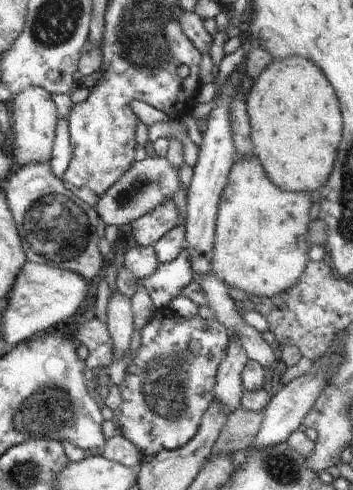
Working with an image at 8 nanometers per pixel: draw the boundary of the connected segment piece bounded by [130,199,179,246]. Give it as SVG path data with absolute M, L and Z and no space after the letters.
M166 199L155 209L130 223L132 234L142 246L157 243L169 230L176 226L179 212L172 199Z

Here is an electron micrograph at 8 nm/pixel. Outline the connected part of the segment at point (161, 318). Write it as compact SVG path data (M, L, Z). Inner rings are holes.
M168 307L156 309L150 322L141 328L140 347L133 361L127 366L124 380L119 386L122 403L117 413L122 436L138 449L142 454L142 461L163 450L176 450L196 436L201 418L210 403L215 400L215 376L218 365L225 357L230 335L231 330L216 318L204 319L199 314L190 318L181 317Z

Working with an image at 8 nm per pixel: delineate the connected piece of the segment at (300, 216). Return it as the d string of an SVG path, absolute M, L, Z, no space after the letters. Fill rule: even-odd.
M235 154L233 160L218 203L211 267L214 274L224 279L228 286L240 288L248 296L270 298L294 286L309 261L308 251L312 244L307 228L311 221L310 208L313 205L311 193L283 191L268 178L256 155L239 157Z

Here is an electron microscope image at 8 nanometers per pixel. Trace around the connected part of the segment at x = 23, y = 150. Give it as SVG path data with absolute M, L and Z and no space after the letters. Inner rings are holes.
M40 87L26 89L12 98L12 158L15 167L23 167L32 163L48 163L52 158L59 114L51 94Z

